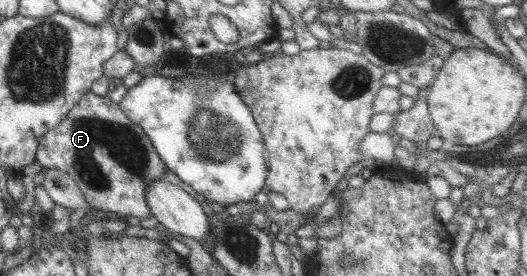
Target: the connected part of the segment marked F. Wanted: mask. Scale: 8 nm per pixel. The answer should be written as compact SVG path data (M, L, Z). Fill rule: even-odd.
M90 92L84 94L52 130L38 138L34 161L43 169L55 169L70 176L82 192L85 204L93 209L118 217L134 216L139 219L150 216L144 200L146 185L154 179L162 179L166 170L142 129L124 116L118 104L111 102L107 96L95 96Z

